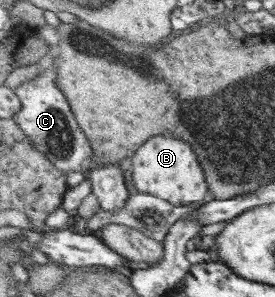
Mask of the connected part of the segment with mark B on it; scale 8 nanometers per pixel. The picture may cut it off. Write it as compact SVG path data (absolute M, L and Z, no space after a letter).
M174 134L150 138L134 153L132 168L131 177L136 190L163 198L168 206L186 206L192 202L200 202L211 192L205 168L193 146Z

